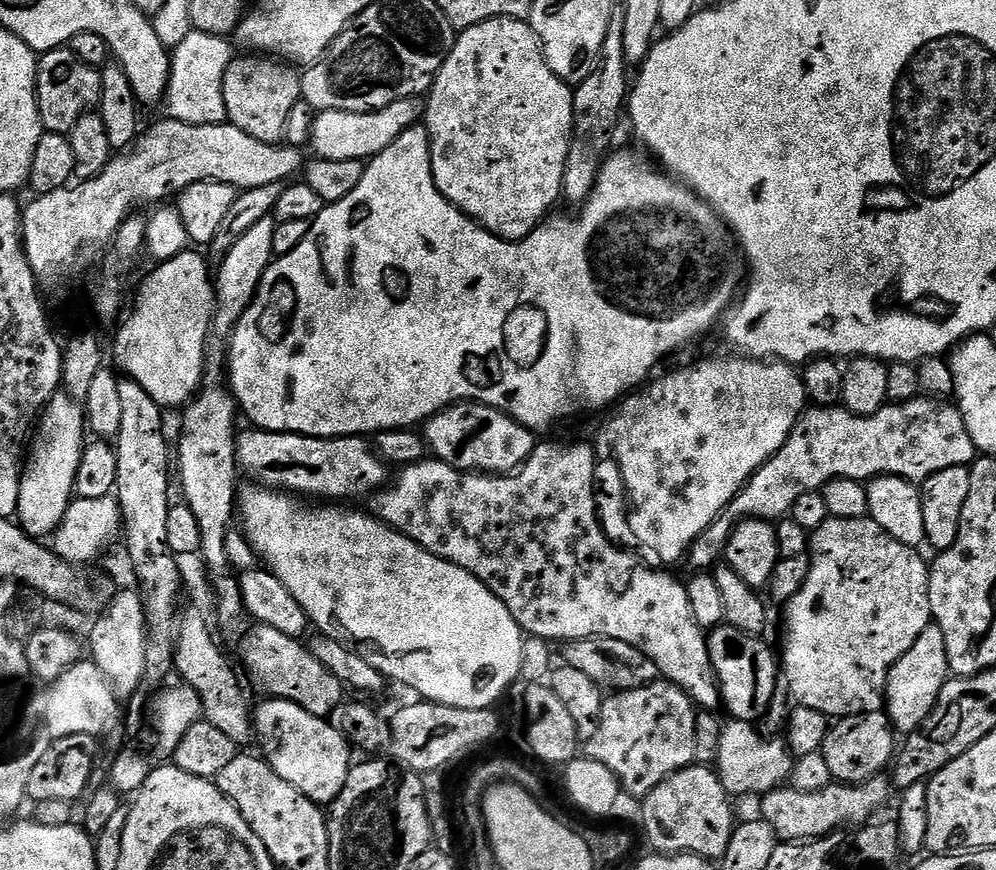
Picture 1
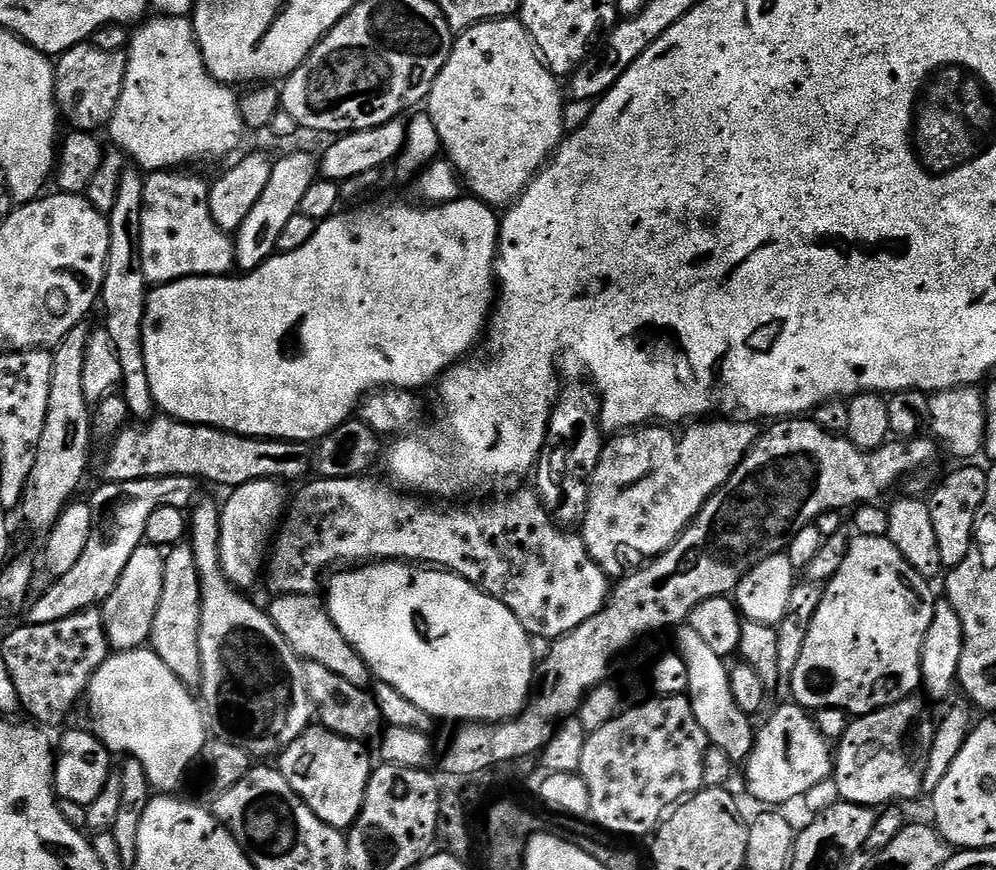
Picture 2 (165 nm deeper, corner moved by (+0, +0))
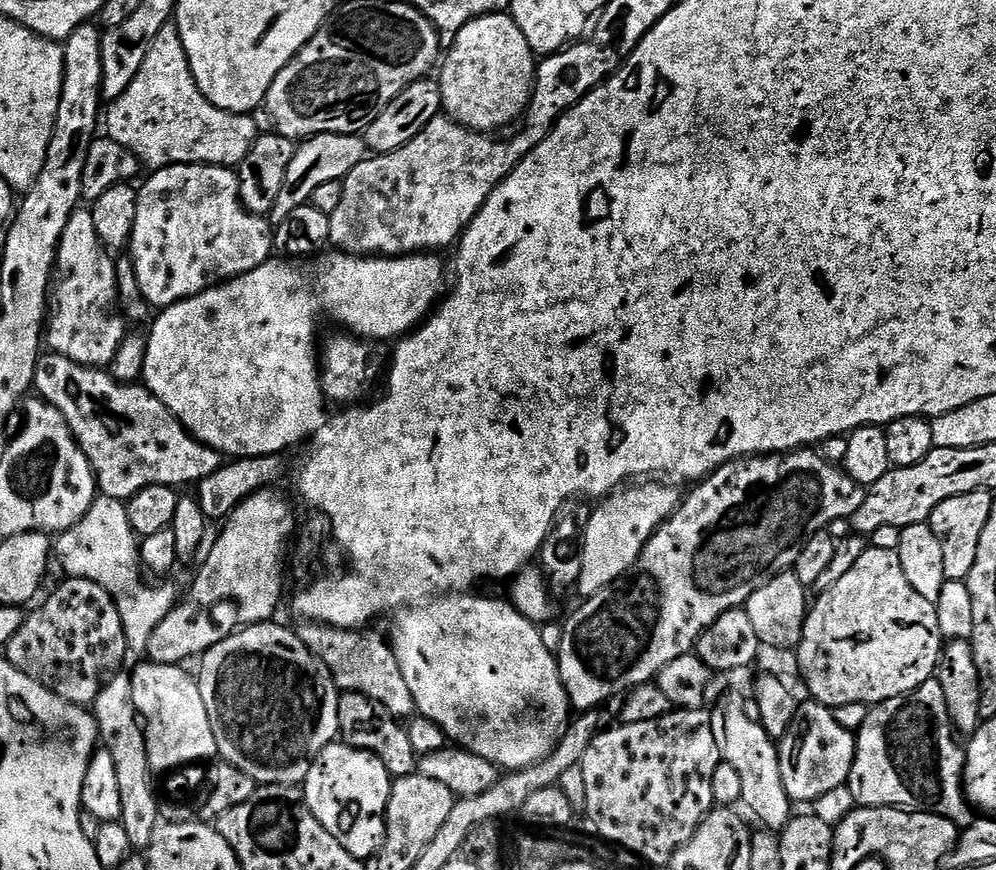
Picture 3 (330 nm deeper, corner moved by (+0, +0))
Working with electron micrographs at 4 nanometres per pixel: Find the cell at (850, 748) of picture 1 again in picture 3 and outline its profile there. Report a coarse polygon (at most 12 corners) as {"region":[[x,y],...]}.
{"region":[[933,678],[875,705],[847,788],[861,808],[963,830],[958,733]]}

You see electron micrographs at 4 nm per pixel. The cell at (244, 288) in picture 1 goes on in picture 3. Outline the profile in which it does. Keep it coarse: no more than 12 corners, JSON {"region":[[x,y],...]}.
{"region":[[322,134],[297,147],[271,219],[343,181],[365,158],[359,135]]}

